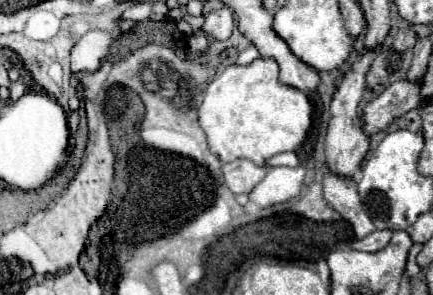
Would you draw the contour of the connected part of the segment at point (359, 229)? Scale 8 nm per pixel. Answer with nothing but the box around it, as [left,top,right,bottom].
[323,166,375,238]

